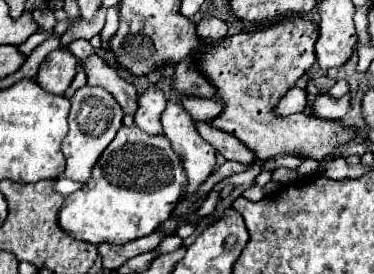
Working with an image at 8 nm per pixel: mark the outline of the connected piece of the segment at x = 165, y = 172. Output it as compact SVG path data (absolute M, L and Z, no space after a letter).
M122 125L92 167L92 177L82 189L64 197L58 223L62 231L80 241L124 245L150 235L168 219L184 195L184 185L184 169L166 137L146 135L136 125Z

